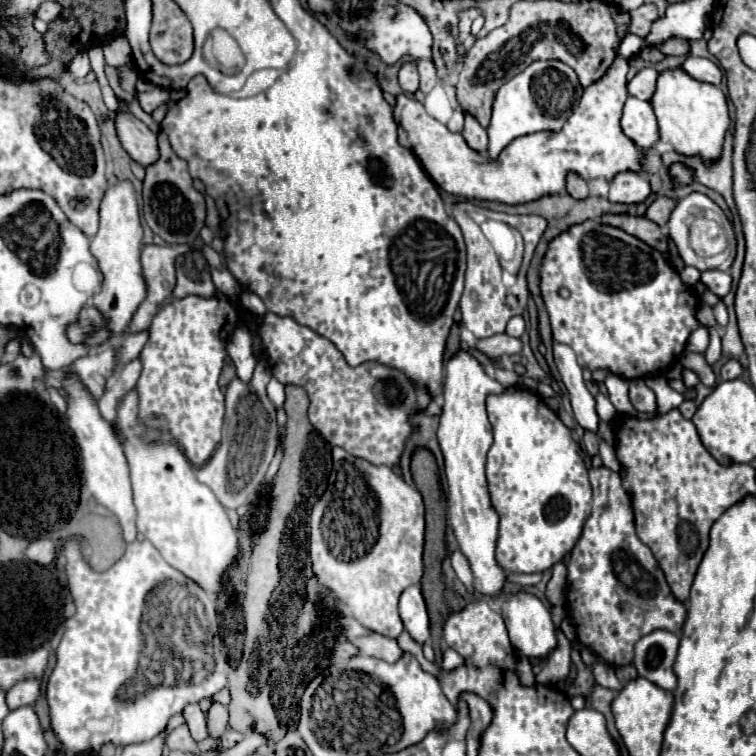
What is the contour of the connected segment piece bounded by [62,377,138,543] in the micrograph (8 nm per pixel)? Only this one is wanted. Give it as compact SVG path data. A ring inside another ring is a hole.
M68 377L64 383L64 389L68 391L68 425L74 433L76 445L82 455L82 475L84 481L94 495L94 499L110 511L110 515L120 523L124 531L124 541L134 541L136 539L136 505L132 501L132 485L130 485L130 469L128 461L124 457L122 445L114 433L114 427L106 423L96 407L96 401L92 395L74 379Z

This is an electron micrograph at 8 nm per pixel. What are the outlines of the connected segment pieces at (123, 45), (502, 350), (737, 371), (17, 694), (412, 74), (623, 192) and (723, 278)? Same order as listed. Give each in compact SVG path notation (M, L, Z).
M116 37L108 45L104 45L104 61L110 67L120 67L126 63L132 63L130 45L128 45L126 37Z
M500 333L500 335L486 337L486 339L478 339L476 349L482 351L482 353L484 353L486 357L490 357L490 359L498 359L498 357L502 357L502 355L520 353L522 343L520 343L520 339L514 339L514 337L506 335L506 333Z
M728 359L722 367L722 379L738 379L744 373L744 367L738 359Z
M28 677L18 681L12 689L8 689L6 693L6 703L10 709L18 709L24 705L32 705L36 703L36 699L40 697L40 683L42 679L38 677Z
M406 63L398 73L398 81L400 81L400 87L406 93L416 93L418 91L418 71L416 71L416 67L412 63Z
M636 171L618 173L612 179L608 199L612 203L642 203L652 193L650 181Z
M704 271L700 279L702 279L702 283L704 283L712 293L716 293L720 299L730 291L732 277L730 277L730 273L726 273L726 271Z

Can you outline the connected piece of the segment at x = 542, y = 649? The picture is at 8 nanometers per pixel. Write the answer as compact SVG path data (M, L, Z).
M518 593L504 601L502 605L502 617L510 635L510 643L520 657L534 657L534 659L546 659L558 645L554 623L550 617L550 611L542 605L540 599L536 599L530 593Z

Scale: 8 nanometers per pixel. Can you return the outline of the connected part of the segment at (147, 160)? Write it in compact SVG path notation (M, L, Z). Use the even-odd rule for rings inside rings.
M122 113L116 117L116 131L124 145L124 149L130 153L130 157L142 165L154 165L160 157L158 149L158 135L150 131L148 125L144 125L140 119L136 119L132 113Z

